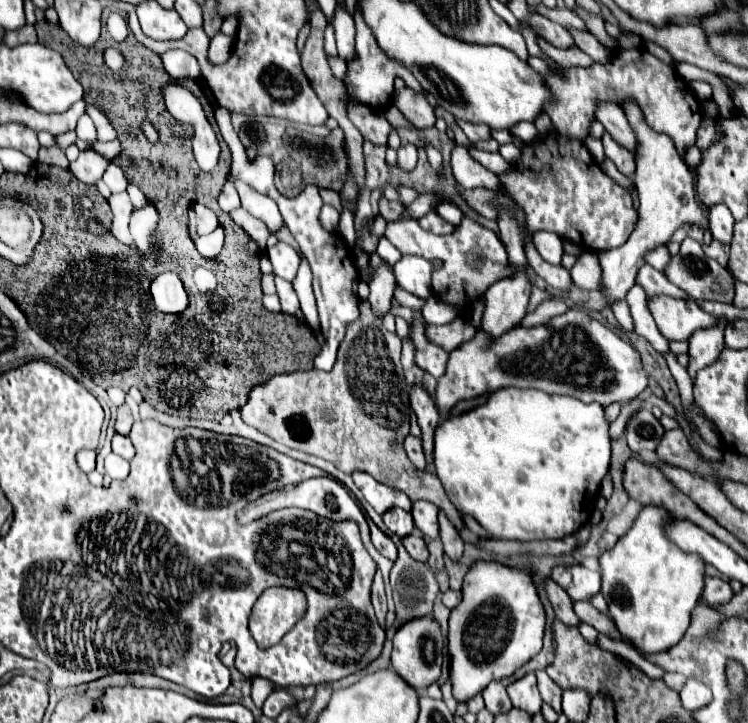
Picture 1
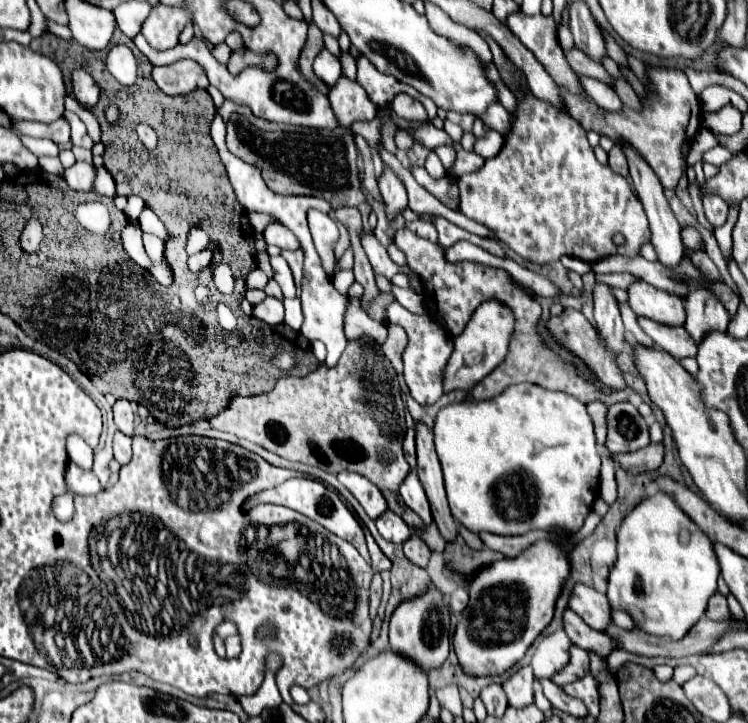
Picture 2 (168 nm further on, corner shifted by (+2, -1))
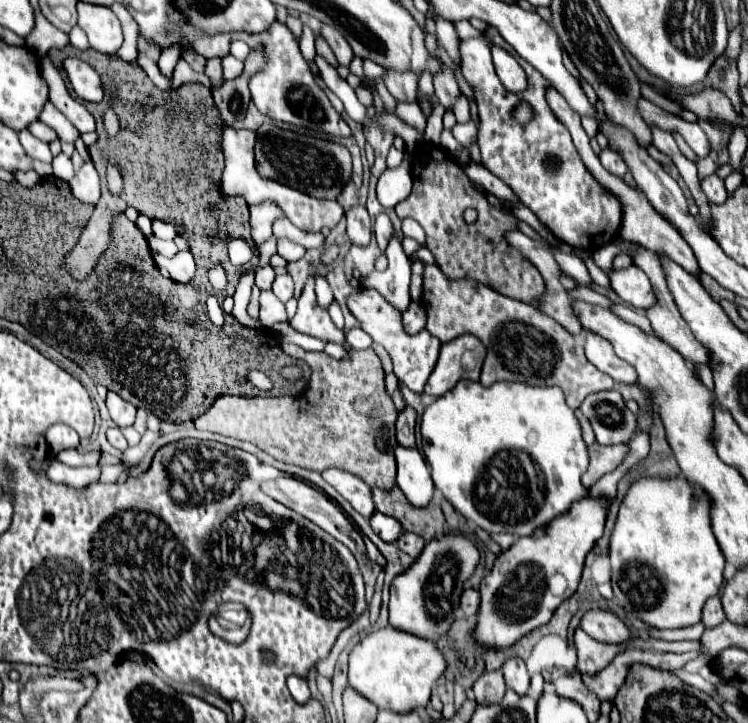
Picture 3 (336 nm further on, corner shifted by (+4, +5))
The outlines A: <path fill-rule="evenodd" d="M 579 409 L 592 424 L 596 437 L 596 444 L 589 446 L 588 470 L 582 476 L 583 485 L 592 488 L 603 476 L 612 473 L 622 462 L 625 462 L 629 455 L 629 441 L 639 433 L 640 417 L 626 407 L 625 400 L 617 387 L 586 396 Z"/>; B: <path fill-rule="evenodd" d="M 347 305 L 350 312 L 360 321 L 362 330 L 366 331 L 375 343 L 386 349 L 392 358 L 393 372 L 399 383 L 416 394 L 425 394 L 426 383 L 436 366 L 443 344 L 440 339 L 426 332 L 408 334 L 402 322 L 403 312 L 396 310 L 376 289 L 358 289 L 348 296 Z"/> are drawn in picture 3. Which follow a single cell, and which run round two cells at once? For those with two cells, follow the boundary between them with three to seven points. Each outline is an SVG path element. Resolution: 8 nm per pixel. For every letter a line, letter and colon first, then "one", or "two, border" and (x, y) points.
A: two, border (596, 442), (605, 445), (627, 444)
B: one

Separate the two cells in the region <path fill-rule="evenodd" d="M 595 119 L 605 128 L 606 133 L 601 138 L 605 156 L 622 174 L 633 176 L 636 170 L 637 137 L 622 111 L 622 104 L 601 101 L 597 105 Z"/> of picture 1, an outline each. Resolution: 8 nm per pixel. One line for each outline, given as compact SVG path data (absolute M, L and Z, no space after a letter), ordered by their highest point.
M601 101L597 105L595 119L598 119L605 128L606 133L610 133L614 141L618 141L631 153L637 151L637 137L626 119L622 104L615 104L611 101Z
M605 133L601 139L605 156L616 165L617 170L620 170L622 174L633 176L636 170L635 153L619 145L618 141L611 138L610 133Z

